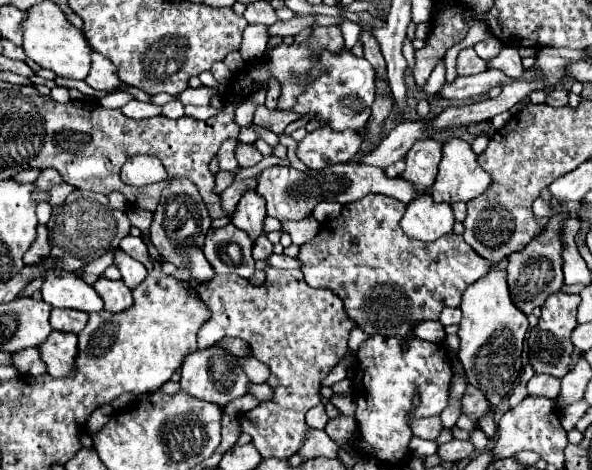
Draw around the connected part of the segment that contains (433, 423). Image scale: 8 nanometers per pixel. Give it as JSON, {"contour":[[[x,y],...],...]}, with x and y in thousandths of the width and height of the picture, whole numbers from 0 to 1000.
{"contour":[[[742,887],[691,891],[691,909],[694,909],[698,926],[701,926],[701,930],[711,930],[711,934],[735,934],[735,930],[742,926],[742,917],[748,913]]]}

